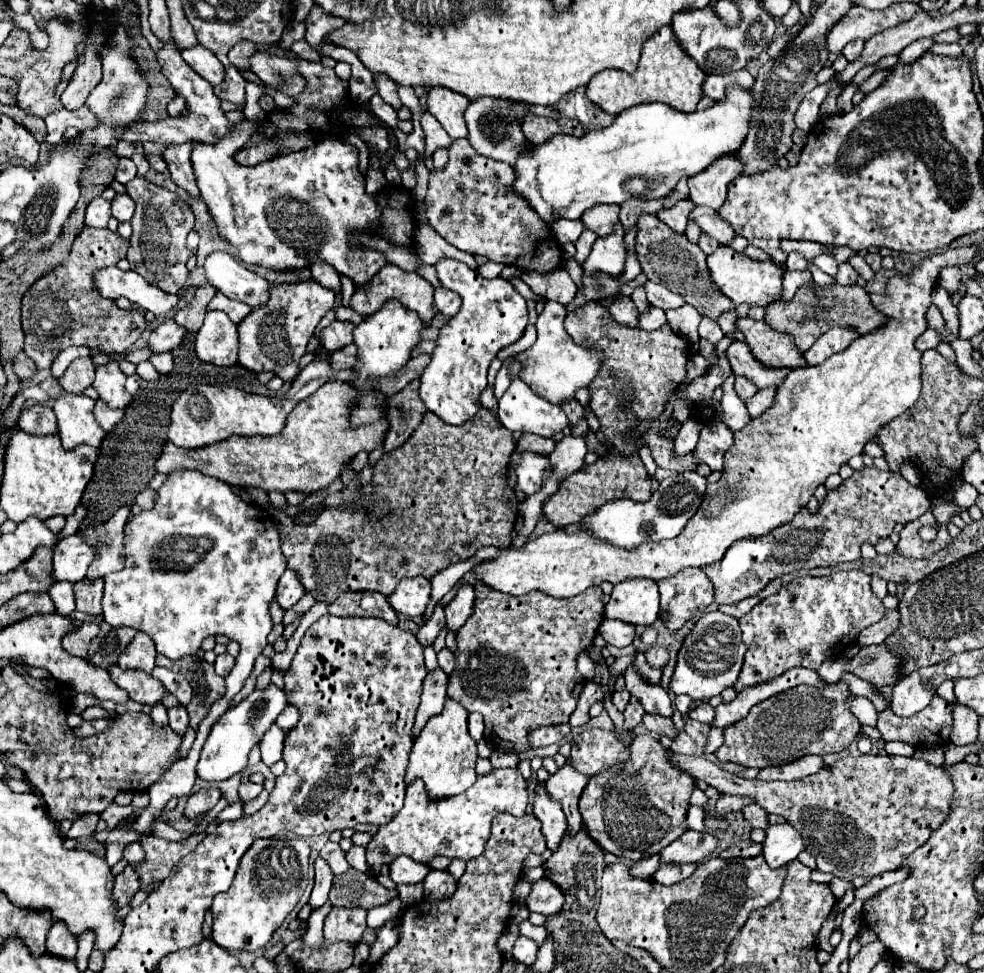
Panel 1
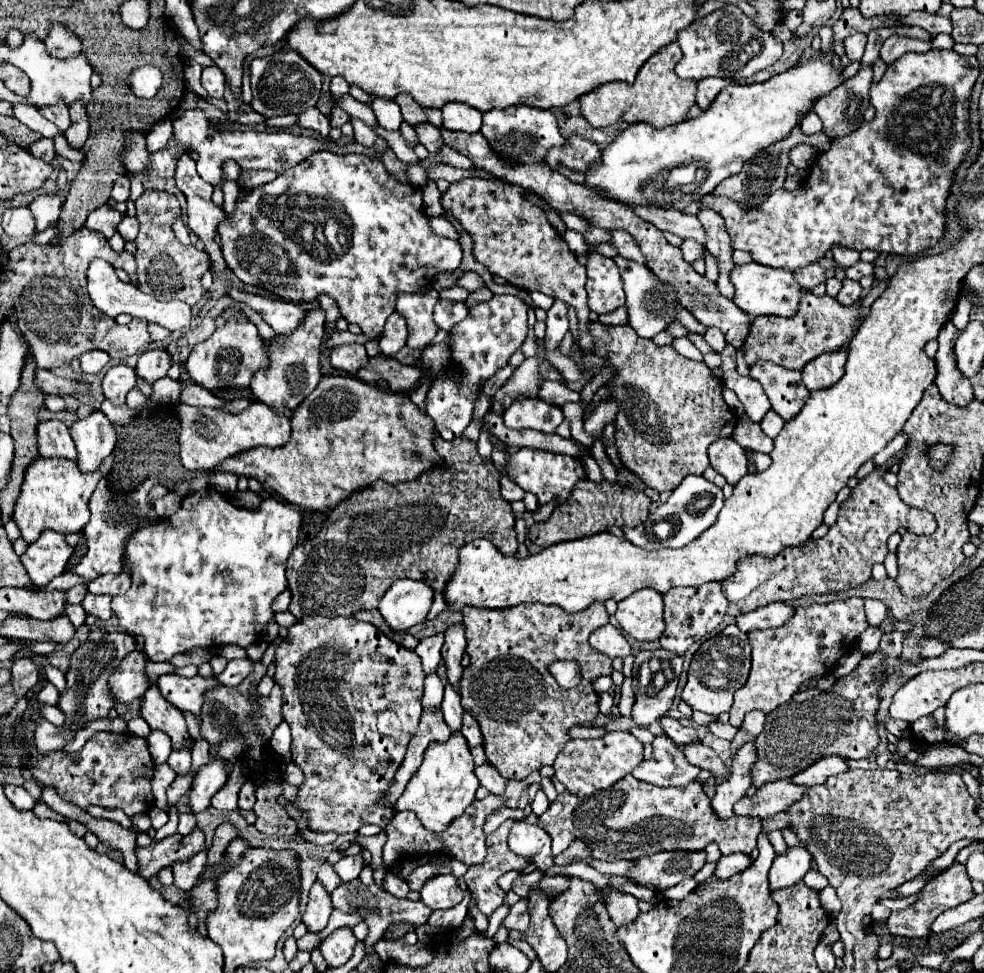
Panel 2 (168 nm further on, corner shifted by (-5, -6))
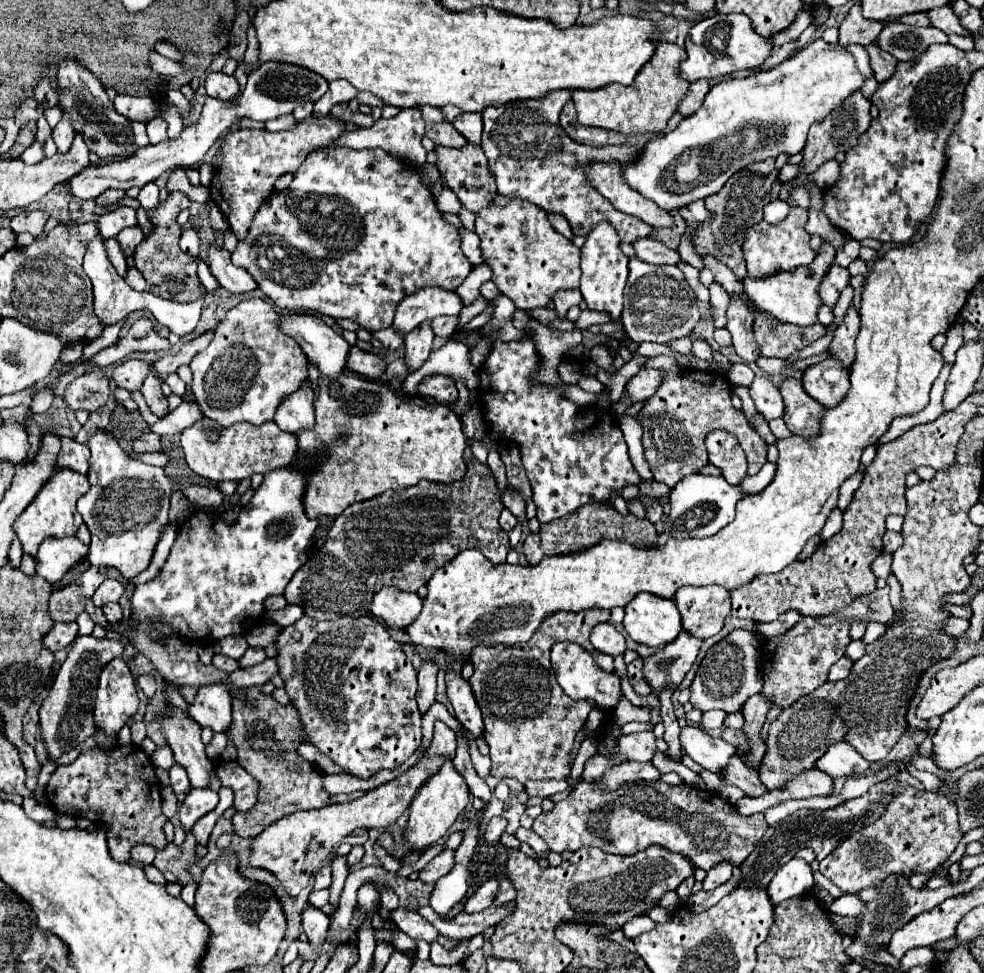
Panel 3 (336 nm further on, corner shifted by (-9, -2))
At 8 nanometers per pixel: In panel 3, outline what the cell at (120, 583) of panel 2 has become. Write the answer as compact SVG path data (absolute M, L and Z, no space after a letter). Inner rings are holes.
M107 579L105 583L101 583L101 587L97 587L95 595L93 595L93 603L97 607L109 603L109 601L119 601L123 595L123 583L121 579Z

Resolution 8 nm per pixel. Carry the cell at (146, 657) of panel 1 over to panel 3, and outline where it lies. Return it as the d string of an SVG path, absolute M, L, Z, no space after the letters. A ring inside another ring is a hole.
M113 659L99 677L99 689L97 689L97 701L95 701L95 725L99 731L103 731L97 735L97 741L103 749L111 749L115 745L115 735L127 723L129 715L137 711L137 707L139 707L139 697L137 697L133 673L123 659Z

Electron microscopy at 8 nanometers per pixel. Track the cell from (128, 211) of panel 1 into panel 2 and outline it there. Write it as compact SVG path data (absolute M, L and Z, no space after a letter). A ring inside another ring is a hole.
M125 215L123 221L119 223L117 231L119 231L119 235L121 235L125 241L133 241L133 239L137 237L137 231L139 231L139 227L137 227L137 219Z

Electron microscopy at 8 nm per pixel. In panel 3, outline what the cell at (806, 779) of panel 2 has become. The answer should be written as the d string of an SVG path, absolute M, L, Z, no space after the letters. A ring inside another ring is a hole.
M849 743L831 745L829 751L815 763L815 767L833 779L863 775L869 771L869 763Z

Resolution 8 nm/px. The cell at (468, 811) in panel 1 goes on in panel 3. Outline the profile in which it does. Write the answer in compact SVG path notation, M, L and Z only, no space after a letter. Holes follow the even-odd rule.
M363 883L357 891L357 901L359 905L365 909L365 917L371 921L375 913L379 913L379 907L381 907L381 897L379 897L379 891L375 889L373 883Z

